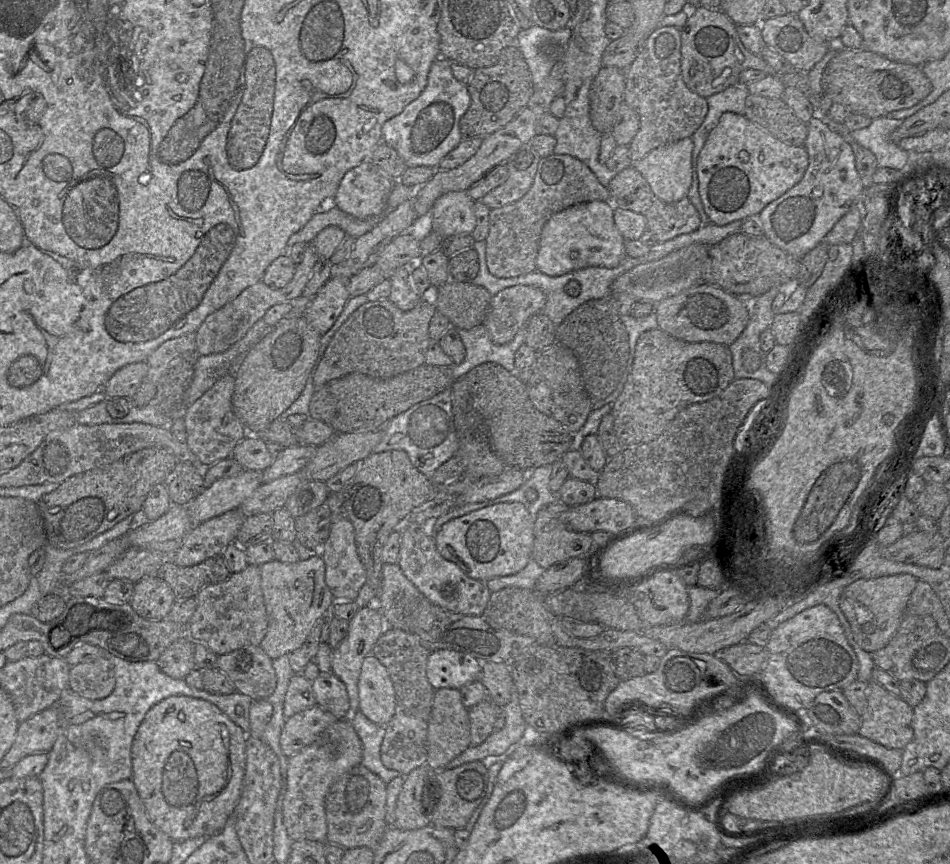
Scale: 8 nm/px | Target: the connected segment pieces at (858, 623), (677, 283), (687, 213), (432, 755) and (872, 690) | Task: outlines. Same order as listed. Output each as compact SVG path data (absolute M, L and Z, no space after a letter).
M895 574L871 579L858 579L846 586L839 606L848 620L857 645L869 654L883 648L896 633L918 579L911 574Z
M693 243L661 259L639 264L613 282L612 293L627 293L636 300L648 301L652 304L675 296L702 281L702 267L709 256L709 248L704 244Z
M688 197L667 203L654 198L643 214L649 229L658 242L666 242L682 234L689 234L703 225L698 211Z
M441 688L434 691L427 734L427 762L433 771L443 770L447 764L471 745L468 709L463 705L460 691Z
M869 681L866 688L867 708L861 715L861 726L858 734L887 748L903 750L913 737L913 708L900 696L895 696L875 681Z

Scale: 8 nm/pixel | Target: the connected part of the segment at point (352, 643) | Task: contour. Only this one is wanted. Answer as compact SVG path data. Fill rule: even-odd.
M375 605L361 607L349 621L345 638L333 649L331 672L344 683L352 713L359 708L358 680L363 660L372 653L375 643L385 629L384 617Z

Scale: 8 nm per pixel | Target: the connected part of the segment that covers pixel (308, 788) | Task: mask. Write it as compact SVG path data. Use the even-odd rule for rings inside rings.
M338 720L311 745L288 759L287 779L283 780L283 824L293 841L326 843L325 799L330 786L342 774L362 762L362 743L350 720Z

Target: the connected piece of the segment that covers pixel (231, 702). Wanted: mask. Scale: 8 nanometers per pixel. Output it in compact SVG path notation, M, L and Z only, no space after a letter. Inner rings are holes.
M193 692L195 697L211 702L226 714L236 725L245 733L249 733L249 709L253 700L242 693L234 692L232 694L213 694L203 692Z

